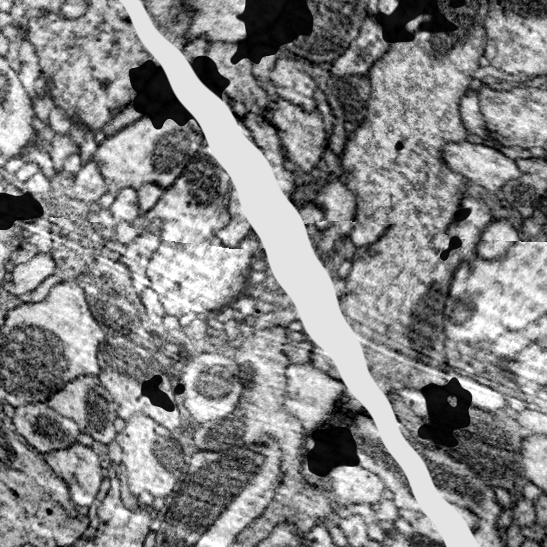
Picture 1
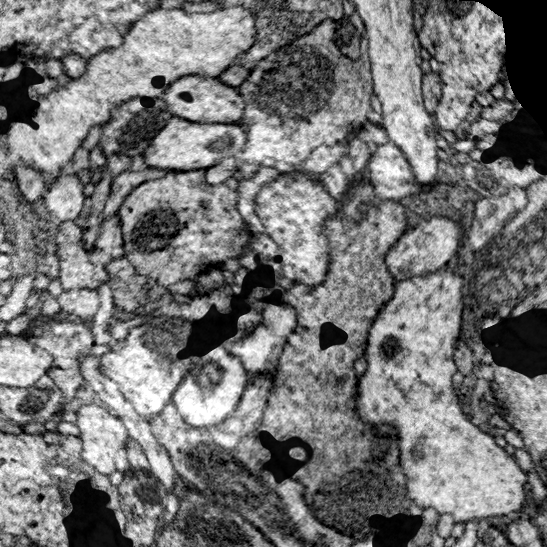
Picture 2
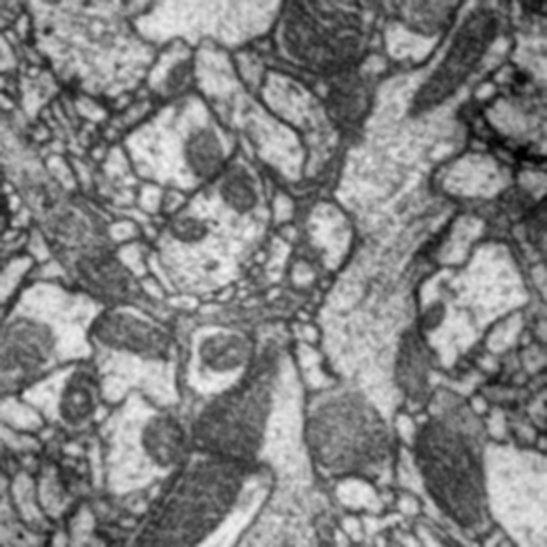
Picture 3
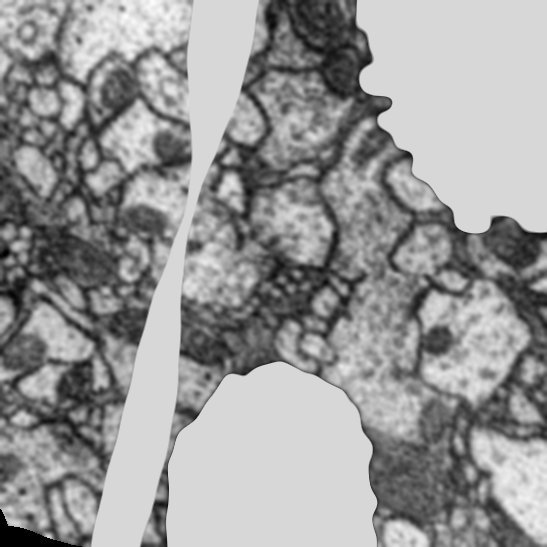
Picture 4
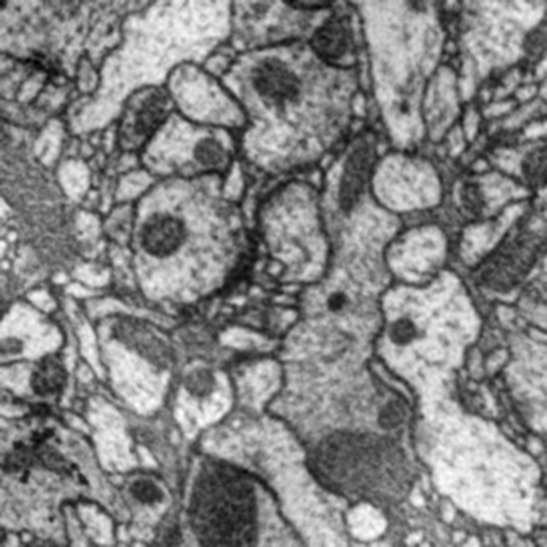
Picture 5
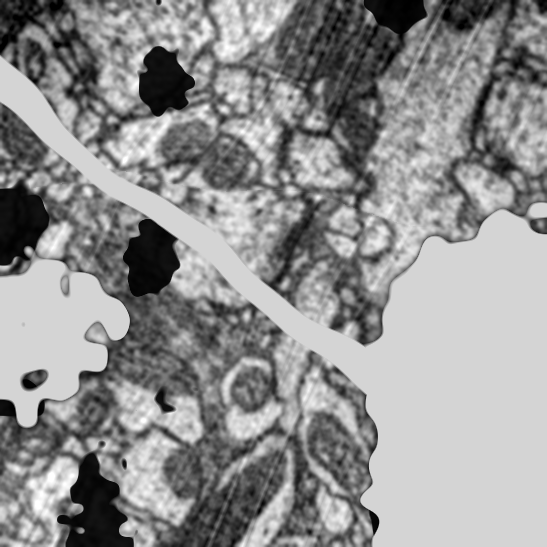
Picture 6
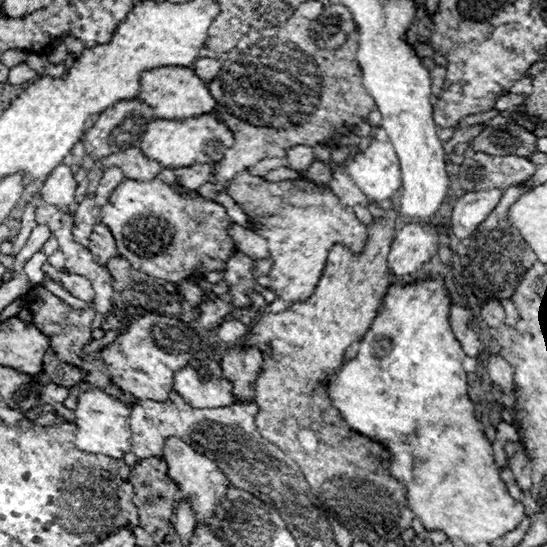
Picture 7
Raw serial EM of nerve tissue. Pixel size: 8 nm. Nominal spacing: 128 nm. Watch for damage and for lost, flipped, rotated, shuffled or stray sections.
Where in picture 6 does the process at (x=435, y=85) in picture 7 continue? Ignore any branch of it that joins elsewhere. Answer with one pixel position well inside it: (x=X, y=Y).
(x=527, y=127)

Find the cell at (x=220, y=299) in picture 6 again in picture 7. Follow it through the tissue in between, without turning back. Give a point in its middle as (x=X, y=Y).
(x=163, y=234)

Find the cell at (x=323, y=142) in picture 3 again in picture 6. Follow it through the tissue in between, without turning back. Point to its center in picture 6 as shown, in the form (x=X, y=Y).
(x=291, y=102)

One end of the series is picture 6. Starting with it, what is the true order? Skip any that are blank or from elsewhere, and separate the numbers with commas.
6, 1, 3, 4, 5, 2, 7

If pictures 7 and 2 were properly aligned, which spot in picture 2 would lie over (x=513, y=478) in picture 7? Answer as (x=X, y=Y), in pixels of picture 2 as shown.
(x=501, y=455)

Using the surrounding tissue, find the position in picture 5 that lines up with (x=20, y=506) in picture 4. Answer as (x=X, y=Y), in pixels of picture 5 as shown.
(x=26, y=502)

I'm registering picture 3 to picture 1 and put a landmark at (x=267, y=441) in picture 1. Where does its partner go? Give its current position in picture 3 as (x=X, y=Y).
(x=279, y=429)

